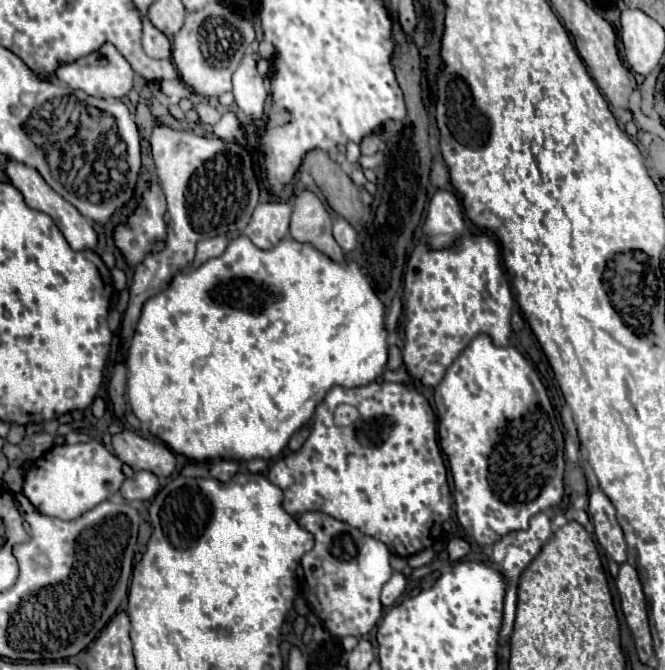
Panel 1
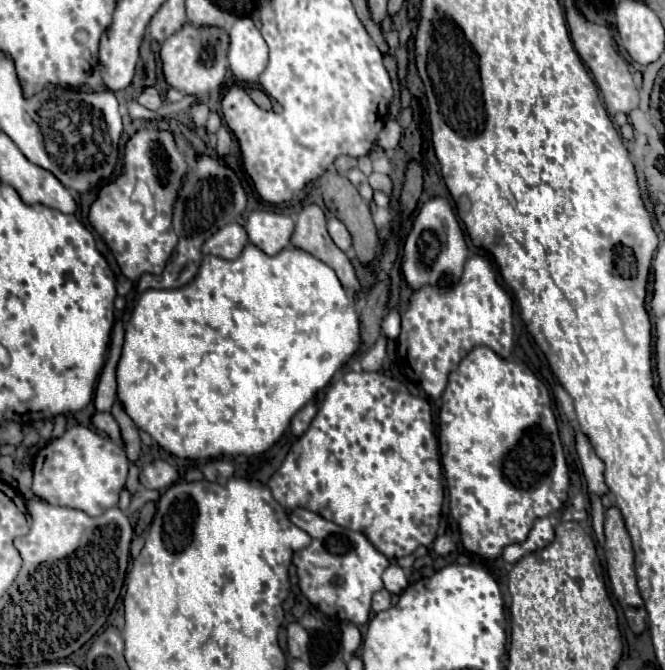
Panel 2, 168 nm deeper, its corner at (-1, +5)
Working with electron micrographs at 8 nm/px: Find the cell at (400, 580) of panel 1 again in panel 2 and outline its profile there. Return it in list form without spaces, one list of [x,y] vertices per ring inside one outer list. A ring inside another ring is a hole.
[[[381,589],[373,595],[373,611],[379,613],[379,611],[385,611],[391,607],[391,593],[387,589]]]

